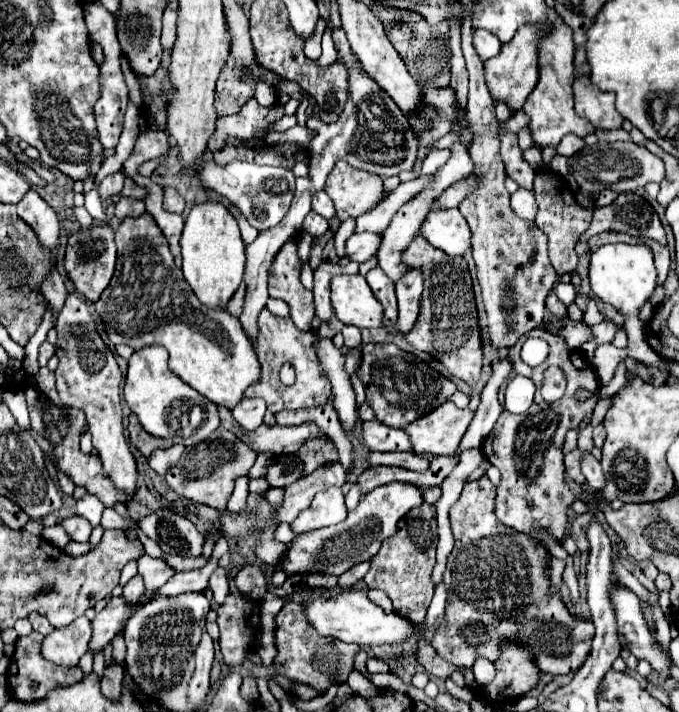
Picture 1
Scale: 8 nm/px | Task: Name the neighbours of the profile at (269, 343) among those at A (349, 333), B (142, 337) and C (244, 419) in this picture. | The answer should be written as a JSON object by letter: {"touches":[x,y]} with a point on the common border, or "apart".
{"A":"apart","B":{"touches":[260,369]},"C":{"touches":[260,399]}}

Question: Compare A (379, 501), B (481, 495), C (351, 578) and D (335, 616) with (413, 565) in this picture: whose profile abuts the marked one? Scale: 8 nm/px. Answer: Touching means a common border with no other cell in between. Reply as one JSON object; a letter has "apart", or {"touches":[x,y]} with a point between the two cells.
{"A":{"touches":[395,531]},"B":{"touches":[436,545]},"C":{"touches":[367,571]},"D":{"touches":[404,616]}}

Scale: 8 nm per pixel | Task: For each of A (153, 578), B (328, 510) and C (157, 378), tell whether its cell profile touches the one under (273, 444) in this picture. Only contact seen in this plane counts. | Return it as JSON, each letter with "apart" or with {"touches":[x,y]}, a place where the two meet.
{"A":"apart","B":"apart","C":{"touches":[219,417]}}

